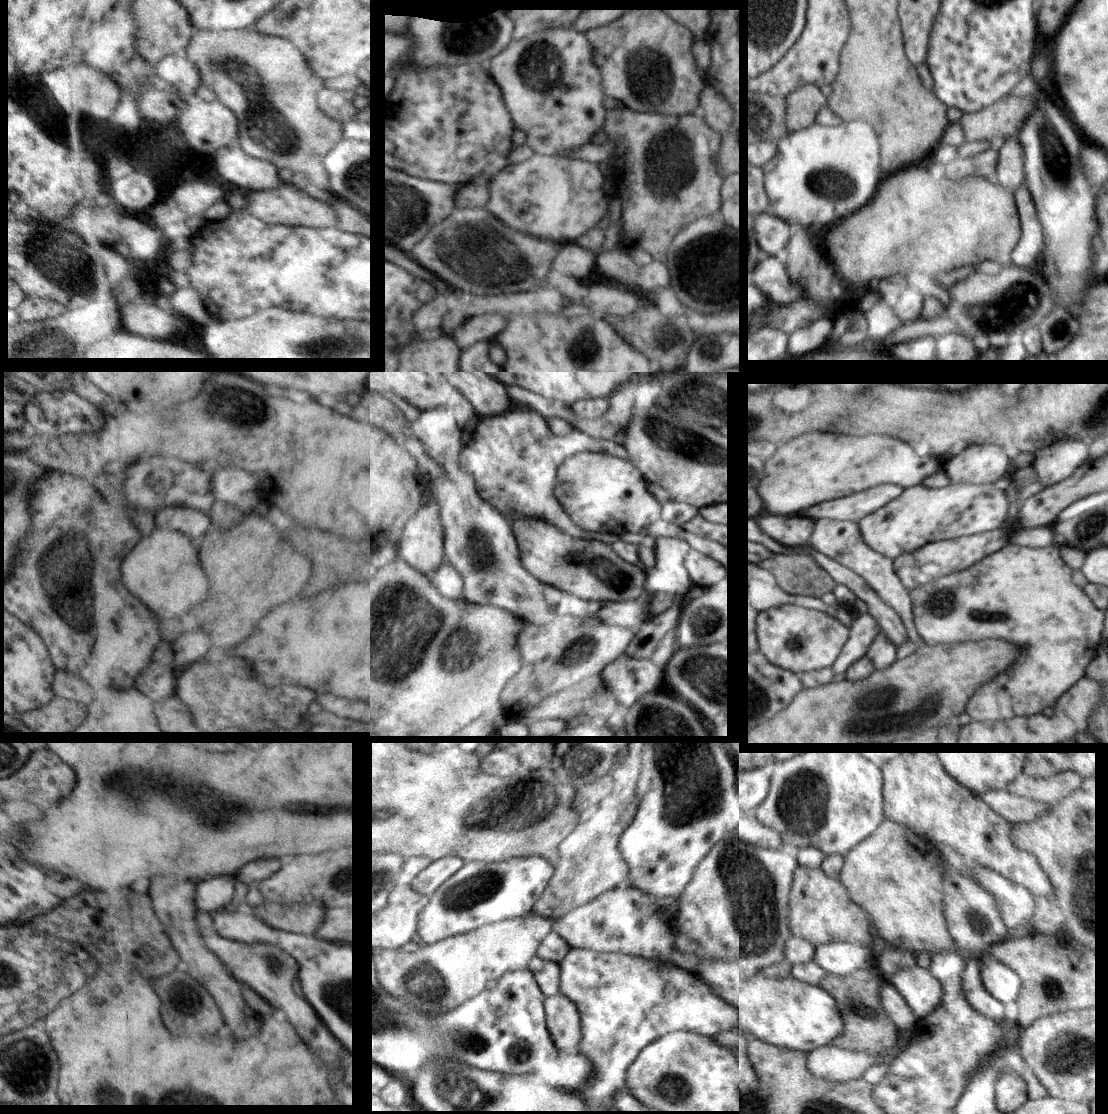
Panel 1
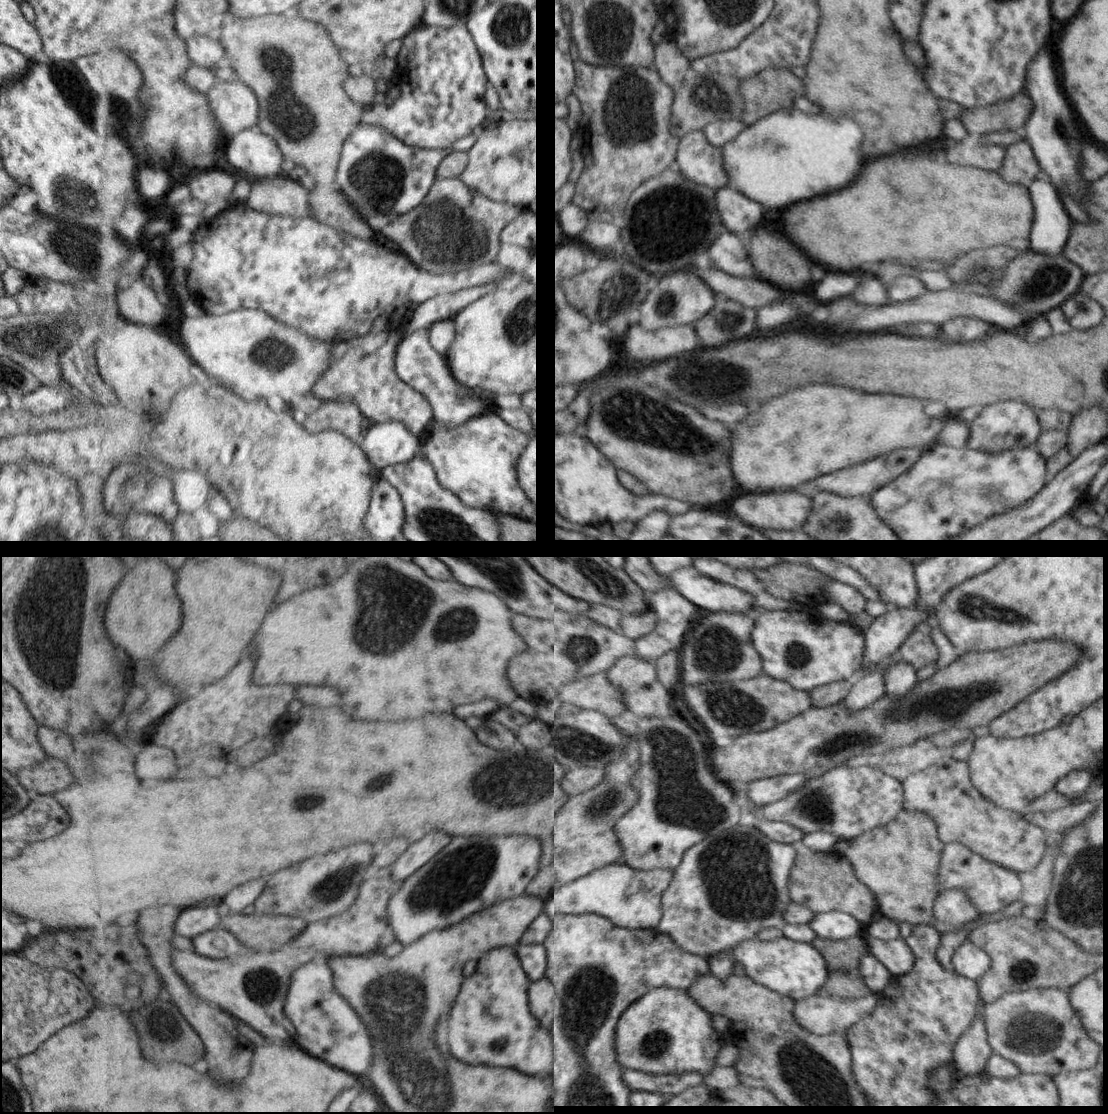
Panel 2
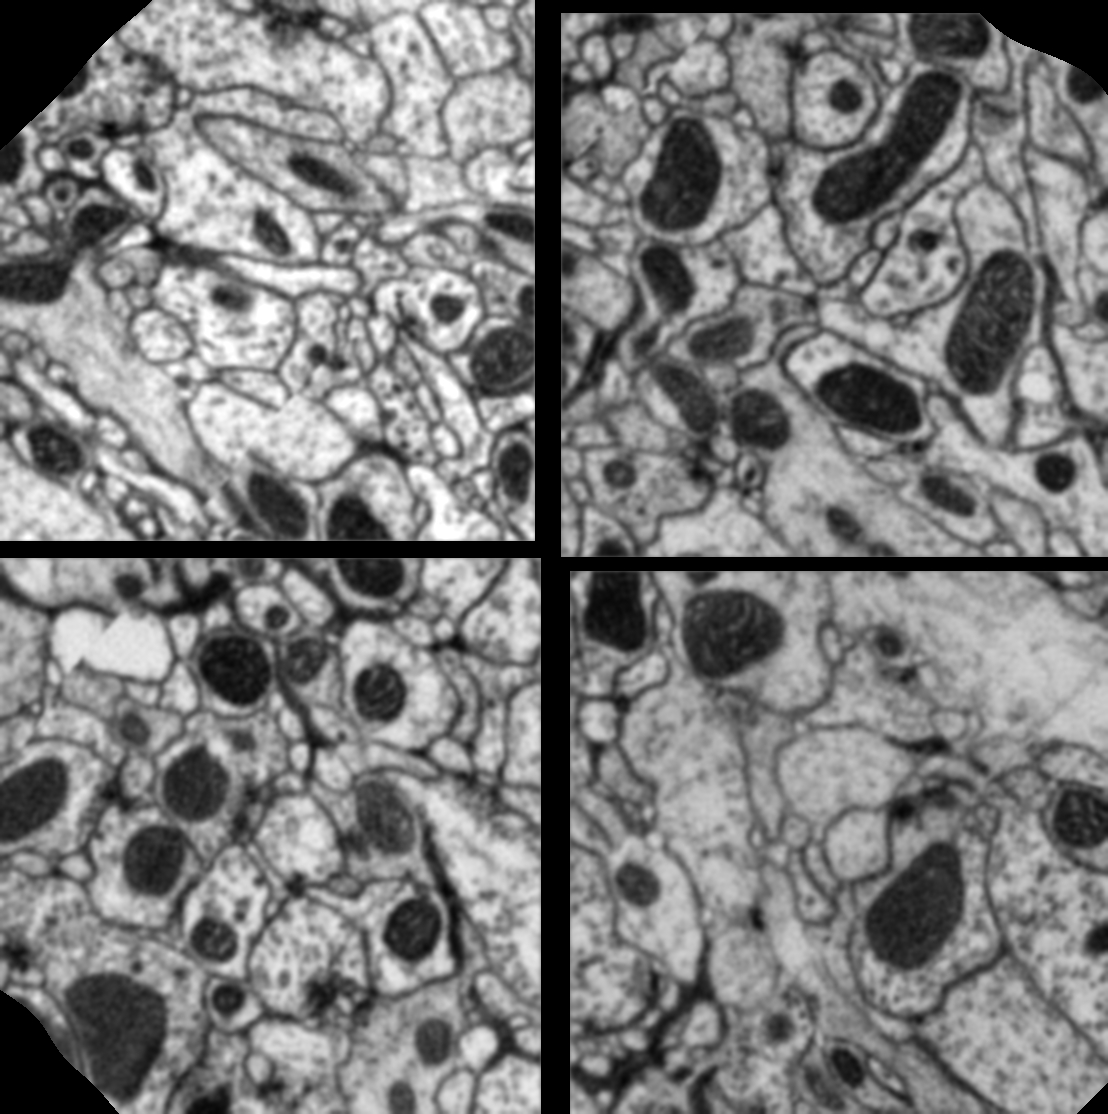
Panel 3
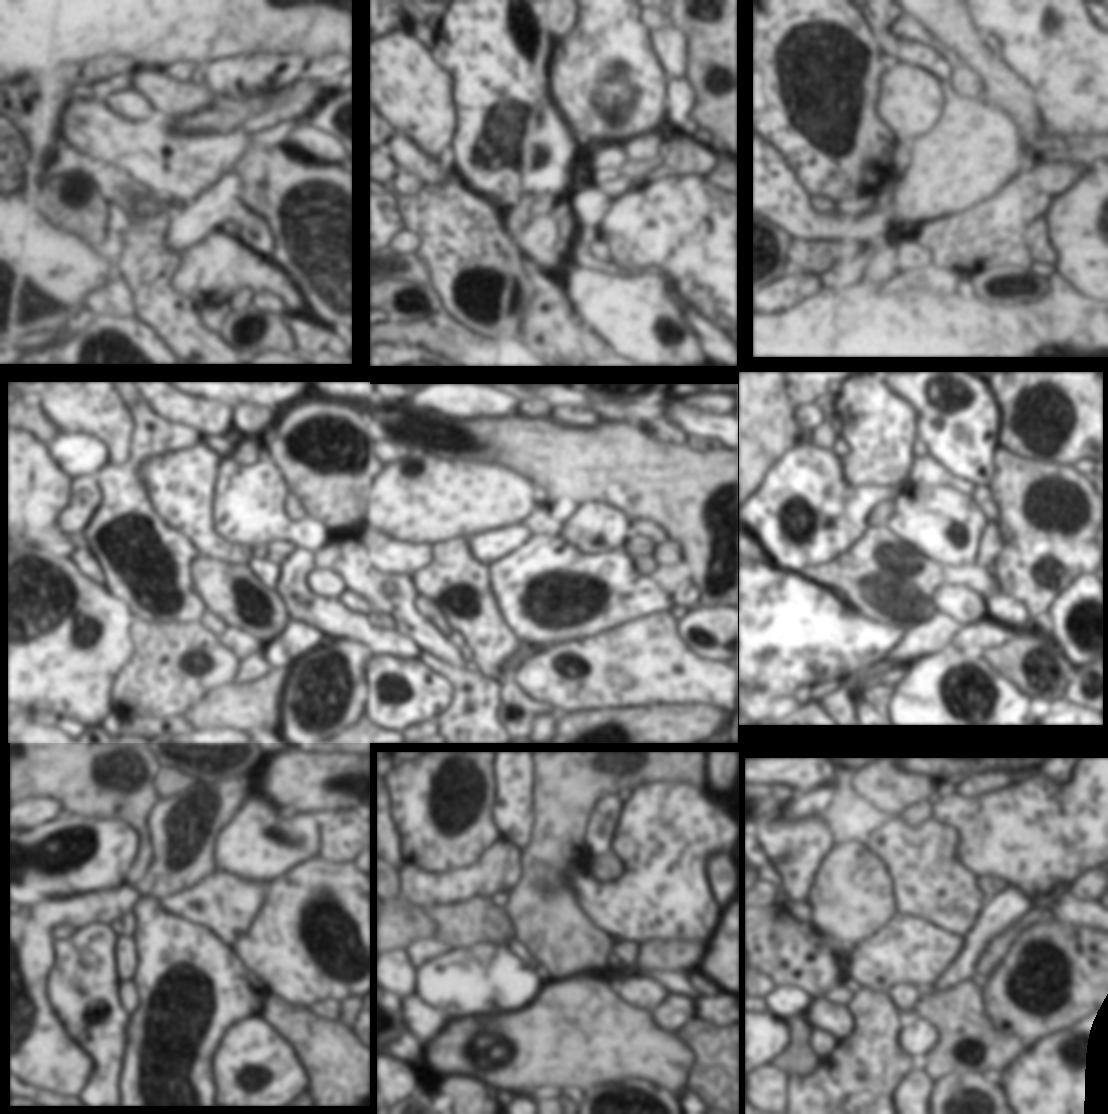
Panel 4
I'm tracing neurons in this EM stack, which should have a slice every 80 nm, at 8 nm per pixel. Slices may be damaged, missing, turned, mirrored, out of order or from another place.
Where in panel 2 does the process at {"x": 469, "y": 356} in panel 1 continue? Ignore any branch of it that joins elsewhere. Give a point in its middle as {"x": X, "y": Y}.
{"x": 417, "y": 363}

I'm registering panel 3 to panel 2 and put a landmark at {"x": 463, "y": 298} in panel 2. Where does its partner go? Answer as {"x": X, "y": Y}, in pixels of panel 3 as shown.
{"x": 410, "y": 762}

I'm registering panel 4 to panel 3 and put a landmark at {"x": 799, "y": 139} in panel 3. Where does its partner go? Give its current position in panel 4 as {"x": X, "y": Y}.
{"x": 258, "y": 1022}

